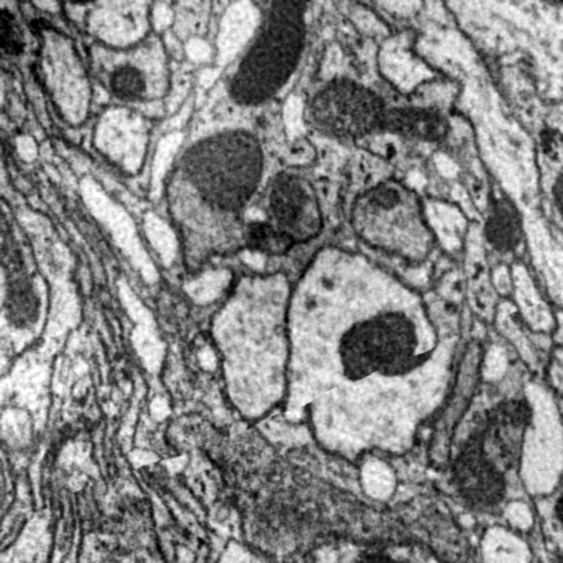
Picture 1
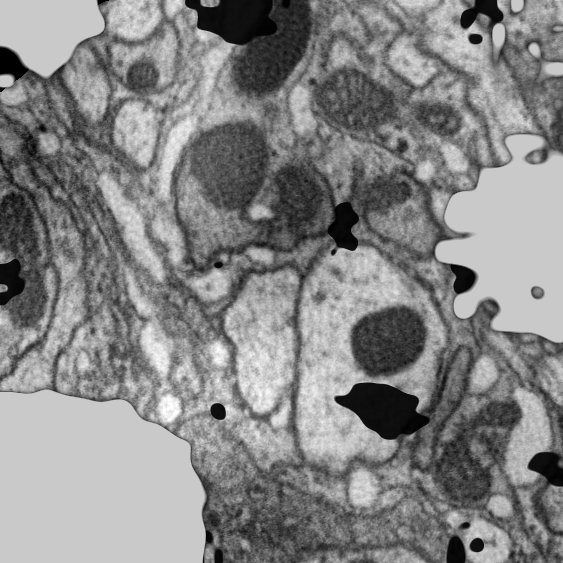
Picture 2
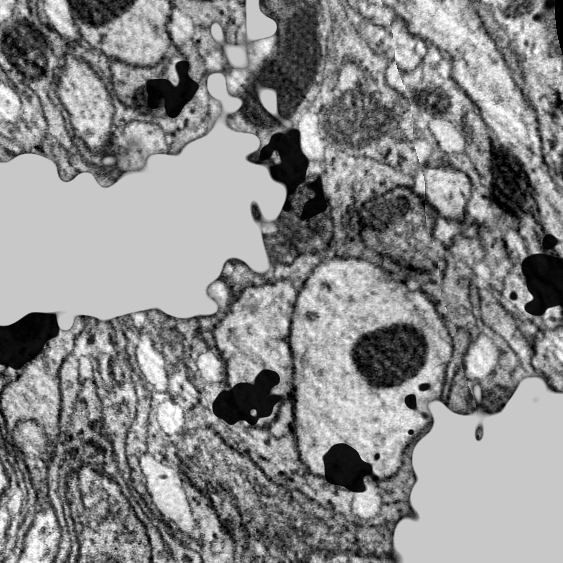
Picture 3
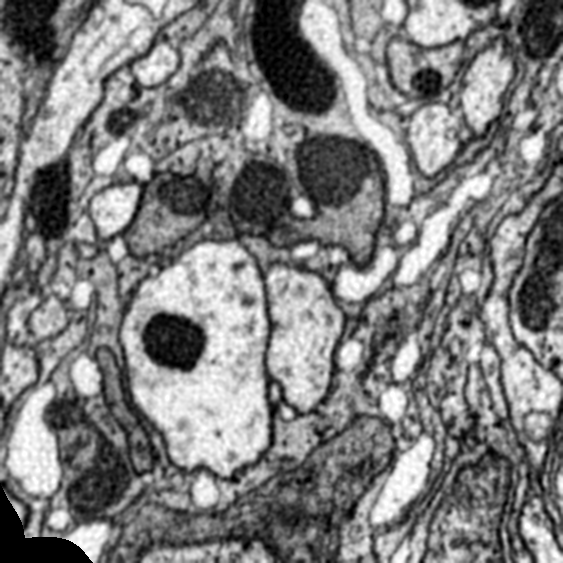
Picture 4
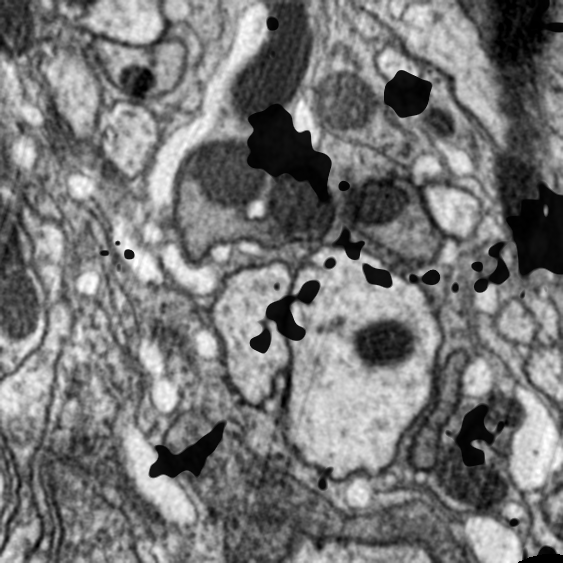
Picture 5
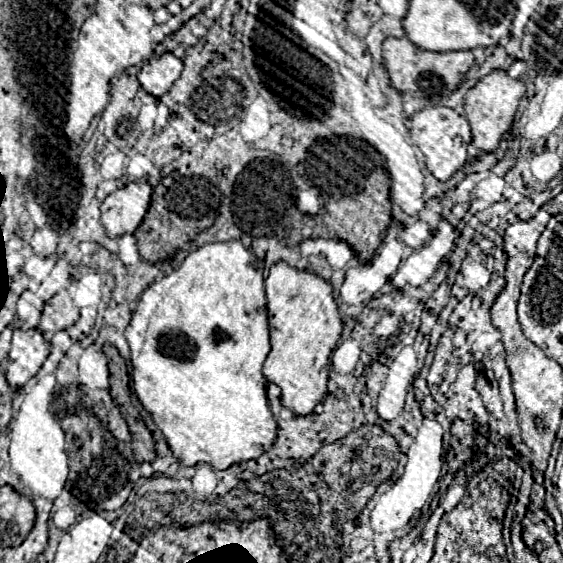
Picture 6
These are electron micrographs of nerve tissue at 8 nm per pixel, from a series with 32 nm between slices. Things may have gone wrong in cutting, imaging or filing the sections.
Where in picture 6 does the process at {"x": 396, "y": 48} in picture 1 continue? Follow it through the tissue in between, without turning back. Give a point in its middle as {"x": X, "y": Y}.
{"x": 157, "y": 74}

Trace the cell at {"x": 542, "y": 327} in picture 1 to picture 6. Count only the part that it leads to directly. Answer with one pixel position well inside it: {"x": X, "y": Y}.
{"x": 58, "y": 313}

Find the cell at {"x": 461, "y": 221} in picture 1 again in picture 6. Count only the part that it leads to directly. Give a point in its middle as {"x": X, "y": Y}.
{"x": 121, "y": 212}

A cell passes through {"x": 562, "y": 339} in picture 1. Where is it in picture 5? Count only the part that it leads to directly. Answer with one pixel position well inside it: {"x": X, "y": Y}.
{"x": 548, "y": 319}

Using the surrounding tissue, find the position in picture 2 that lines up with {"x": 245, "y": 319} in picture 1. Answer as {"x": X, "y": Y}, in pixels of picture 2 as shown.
{"x": 257, "y": 312}

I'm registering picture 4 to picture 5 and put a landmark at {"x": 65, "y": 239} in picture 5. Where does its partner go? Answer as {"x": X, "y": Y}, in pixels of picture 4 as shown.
{"x": 495, "y": 236}

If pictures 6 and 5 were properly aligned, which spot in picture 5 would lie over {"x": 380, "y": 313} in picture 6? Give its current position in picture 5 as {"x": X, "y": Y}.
{"x": 172, "y": 307}

